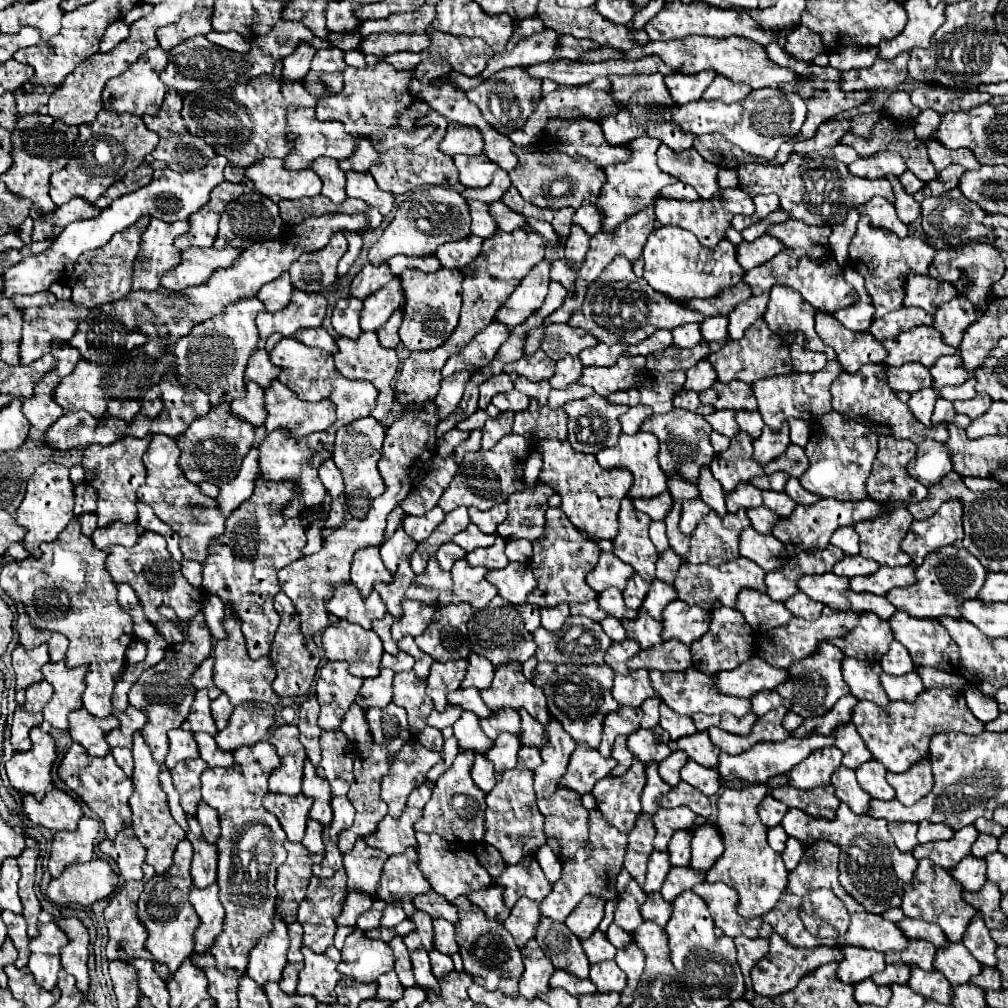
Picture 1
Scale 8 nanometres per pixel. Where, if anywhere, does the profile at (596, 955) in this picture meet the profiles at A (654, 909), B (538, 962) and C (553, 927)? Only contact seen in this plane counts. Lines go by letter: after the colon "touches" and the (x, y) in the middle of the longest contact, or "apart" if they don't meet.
A: apart
B: apart
C: touches (585, 953)

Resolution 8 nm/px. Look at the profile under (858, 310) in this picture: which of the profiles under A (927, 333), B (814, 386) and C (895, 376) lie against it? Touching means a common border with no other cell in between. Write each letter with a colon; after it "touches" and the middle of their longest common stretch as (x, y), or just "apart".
A: apart
B: apart
C: apart

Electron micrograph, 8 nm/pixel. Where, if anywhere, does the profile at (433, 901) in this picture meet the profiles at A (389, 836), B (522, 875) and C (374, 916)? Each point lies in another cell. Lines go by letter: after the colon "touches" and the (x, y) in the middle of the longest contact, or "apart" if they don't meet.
A: apart
B: apart
C: apart

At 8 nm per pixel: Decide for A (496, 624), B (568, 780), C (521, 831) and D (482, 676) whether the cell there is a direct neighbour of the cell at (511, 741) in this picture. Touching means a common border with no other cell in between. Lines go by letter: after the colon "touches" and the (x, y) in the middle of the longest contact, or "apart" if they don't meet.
A: apart
B: apart
C: touches (507, 769)
D: apart

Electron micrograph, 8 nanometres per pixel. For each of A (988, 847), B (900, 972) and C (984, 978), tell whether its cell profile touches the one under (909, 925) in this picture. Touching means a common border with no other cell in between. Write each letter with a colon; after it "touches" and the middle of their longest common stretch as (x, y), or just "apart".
A: apart
B: apart
C: apart

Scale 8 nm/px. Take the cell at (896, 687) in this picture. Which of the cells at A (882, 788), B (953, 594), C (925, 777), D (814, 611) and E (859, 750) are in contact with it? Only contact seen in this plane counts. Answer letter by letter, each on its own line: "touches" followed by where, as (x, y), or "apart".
A: apart
B: apart
C: apart
D: apart
E: apart

